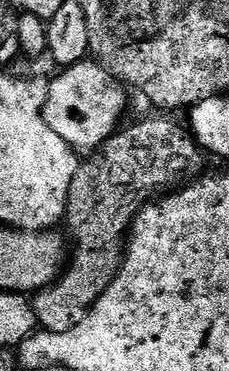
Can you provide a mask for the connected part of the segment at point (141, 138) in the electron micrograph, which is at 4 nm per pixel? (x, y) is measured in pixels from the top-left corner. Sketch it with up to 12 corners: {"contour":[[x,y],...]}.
{"contour":[[148,117],[76,169],[74,252],[31,298],[46,333],[112,285],[132,220],[197,180],[187,128]]}

